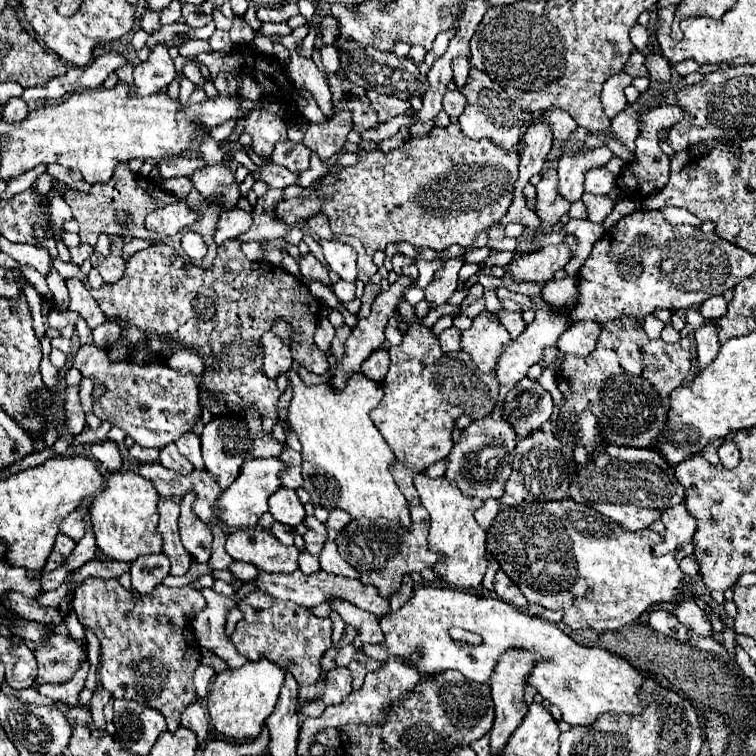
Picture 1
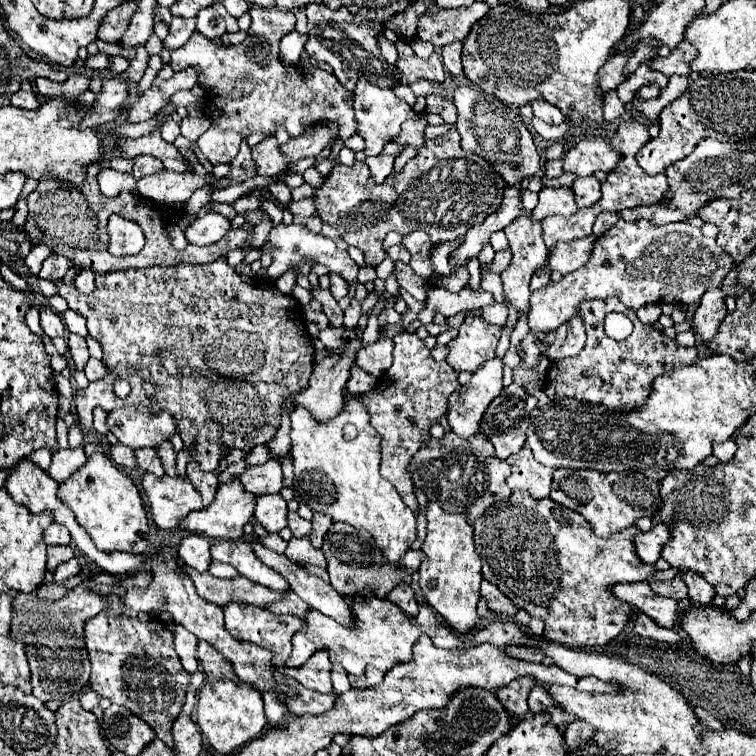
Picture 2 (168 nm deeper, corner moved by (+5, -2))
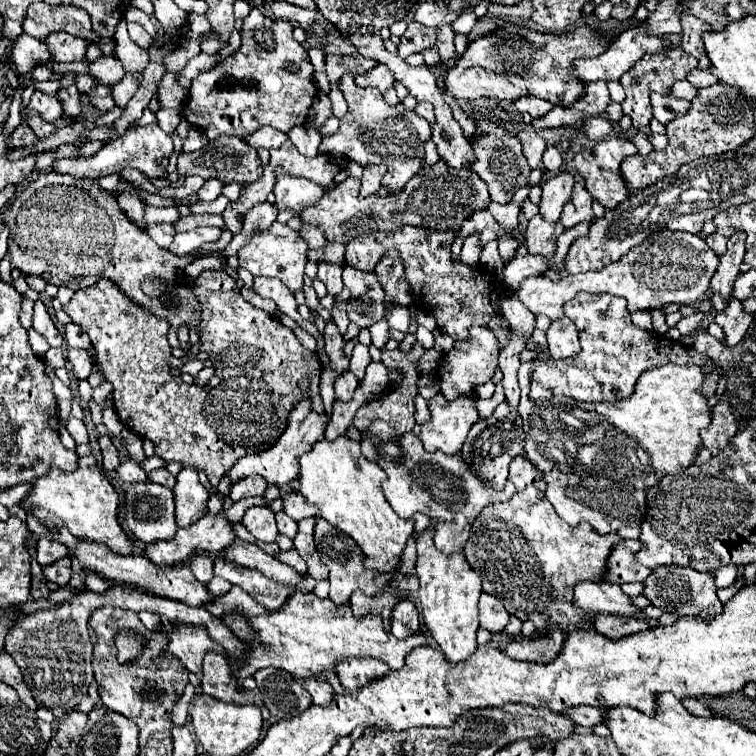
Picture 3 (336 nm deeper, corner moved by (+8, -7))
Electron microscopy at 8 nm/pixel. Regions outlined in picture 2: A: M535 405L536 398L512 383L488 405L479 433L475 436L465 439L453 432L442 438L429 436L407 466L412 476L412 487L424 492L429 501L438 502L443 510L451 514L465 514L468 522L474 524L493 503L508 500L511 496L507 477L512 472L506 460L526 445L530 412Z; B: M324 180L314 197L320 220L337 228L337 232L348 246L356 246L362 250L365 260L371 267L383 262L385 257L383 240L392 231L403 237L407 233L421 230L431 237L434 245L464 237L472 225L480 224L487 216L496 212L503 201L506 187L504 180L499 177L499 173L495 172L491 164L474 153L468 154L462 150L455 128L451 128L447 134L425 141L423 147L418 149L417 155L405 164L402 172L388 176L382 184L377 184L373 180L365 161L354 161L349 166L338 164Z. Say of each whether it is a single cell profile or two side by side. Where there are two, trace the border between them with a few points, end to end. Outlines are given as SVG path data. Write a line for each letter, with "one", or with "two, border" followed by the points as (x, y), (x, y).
A: two, border (479, 433), (490, 442), (494, 453), (501, 460), (505, 461)
B: one

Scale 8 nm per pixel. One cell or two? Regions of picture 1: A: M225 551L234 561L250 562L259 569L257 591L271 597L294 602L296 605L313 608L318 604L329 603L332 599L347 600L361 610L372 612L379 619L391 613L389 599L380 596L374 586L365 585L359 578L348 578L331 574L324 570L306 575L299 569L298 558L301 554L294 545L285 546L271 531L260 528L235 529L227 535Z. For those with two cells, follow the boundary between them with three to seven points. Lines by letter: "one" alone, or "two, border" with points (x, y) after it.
A: two, border (298, 569), (290, 572), (260, 571)

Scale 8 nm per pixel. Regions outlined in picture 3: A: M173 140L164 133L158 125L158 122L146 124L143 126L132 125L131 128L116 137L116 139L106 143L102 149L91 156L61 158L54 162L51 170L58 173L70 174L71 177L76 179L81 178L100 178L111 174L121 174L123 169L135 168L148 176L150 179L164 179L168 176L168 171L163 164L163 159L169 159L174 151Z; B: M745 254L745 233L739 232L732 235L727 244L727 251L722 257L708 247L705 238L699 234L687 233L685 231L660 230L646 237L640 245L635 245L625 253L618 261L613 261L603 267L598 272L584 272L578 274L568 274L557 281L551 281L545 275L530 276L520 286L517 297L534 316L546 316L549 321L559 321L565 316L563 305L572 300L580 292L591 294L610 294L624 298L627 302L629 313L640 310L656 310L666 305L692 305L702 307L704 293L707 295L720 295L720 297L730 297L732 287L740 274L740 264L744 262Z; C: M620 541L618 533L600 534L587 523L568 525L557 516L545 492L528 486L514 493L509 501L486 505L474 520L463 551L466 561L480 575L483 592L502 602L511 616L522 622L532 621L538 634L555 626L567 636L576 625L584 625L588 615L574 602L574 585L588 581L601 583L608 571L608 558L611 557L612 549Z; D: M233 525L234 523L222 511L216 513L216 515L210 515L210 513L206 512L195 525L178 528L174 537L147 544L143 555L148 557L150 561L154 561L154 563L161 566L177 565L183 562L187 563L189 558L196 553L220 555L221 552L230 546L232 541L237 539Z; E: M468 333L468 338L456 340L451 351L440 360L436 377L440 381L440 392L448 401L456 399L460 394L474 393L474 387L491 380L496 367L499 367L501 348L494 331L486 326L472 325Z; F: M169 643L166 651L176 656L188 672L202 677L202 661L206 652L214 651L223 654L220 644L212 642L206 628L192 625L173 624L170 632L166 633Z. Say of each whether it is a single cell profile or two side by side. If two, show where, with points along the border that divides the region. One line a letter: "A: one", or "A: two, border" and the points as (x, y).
A: one
B: two, border (719, 258), (719, 263), (708, 283), (708, 294)
C: one
D: one
E: one
F: one

